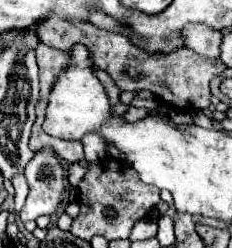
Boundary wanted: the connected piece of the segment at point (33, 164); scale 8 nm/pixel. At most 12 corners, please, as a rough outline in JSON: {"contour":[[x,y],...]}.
{"contour":[[43,149],[25,167],[29,195],[19,219],[59,211],[61,161]]}

